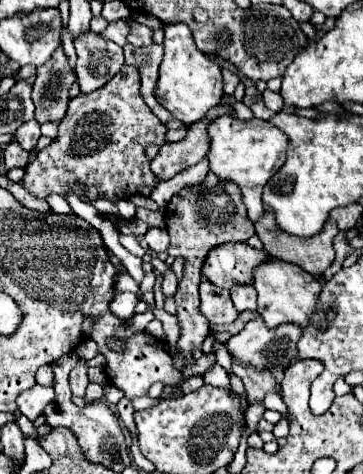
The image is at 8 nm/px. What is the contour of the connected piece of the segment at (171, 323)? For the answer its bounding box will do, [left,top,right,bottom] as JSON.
[149,308,177,344]

